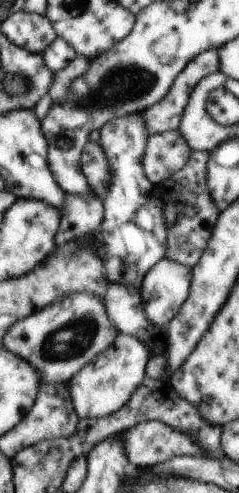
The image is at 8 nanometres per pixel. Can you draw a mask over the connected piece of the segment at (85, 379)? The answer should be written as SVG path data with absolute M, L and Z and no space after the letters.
M118 334L113 344L97 355L83 371L70 380L72 400L80 419L105 418L120 411L147 378L145 366L152 357L144 341L128 334Z

